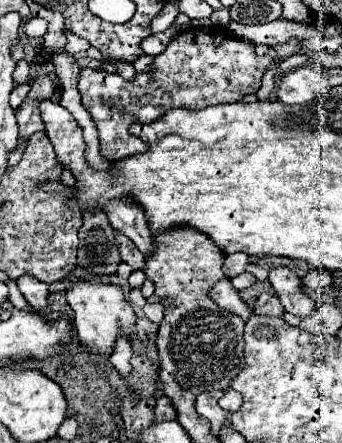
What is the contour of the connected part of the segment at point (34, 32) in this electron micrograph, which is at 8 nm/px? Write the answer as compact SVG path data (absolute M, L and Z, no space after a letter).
M33 18L33 20L27 20L23 22L23 32L29 36L29 38L41 38L47 34L47 22L43 18Z

